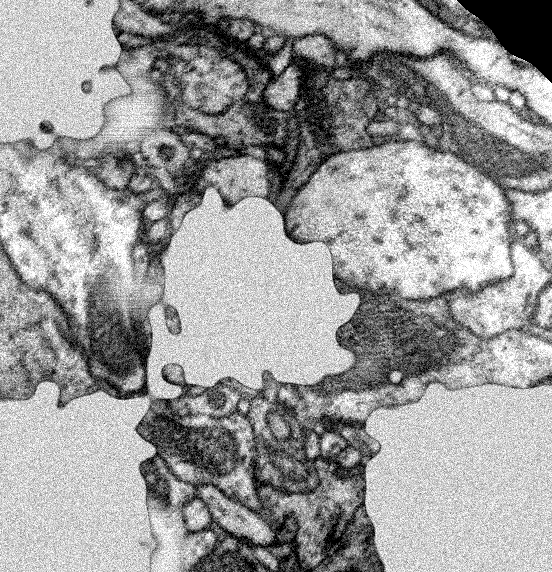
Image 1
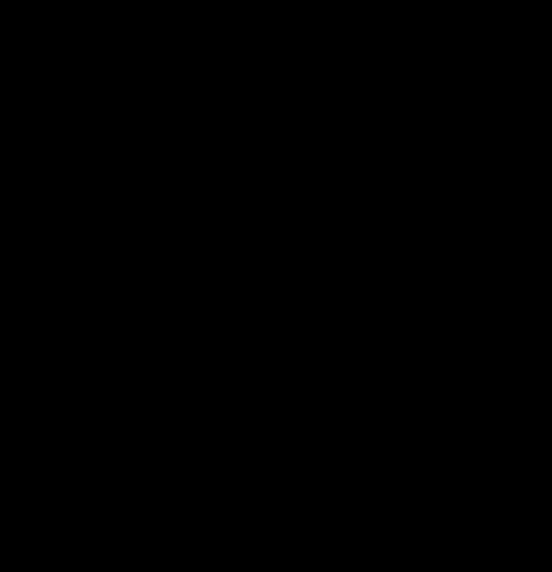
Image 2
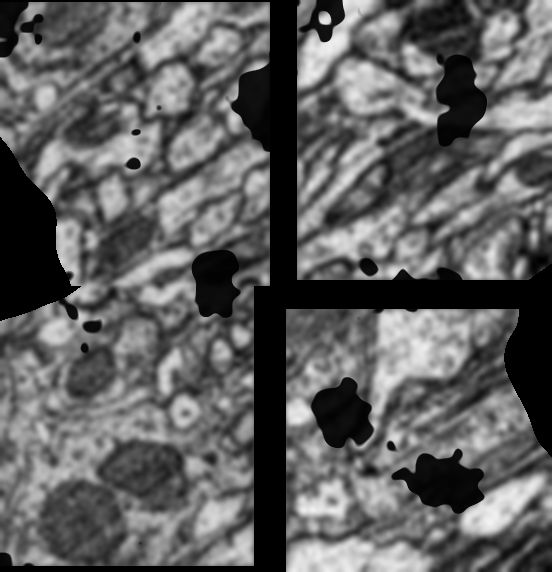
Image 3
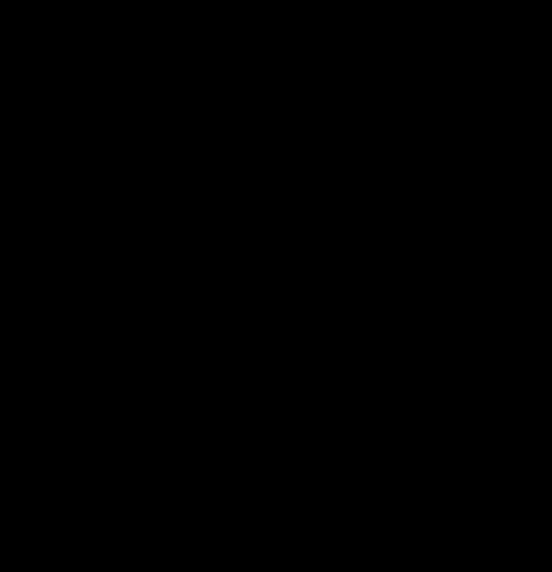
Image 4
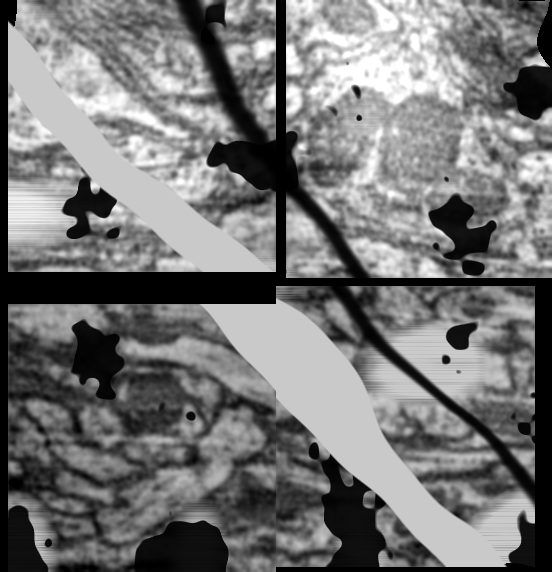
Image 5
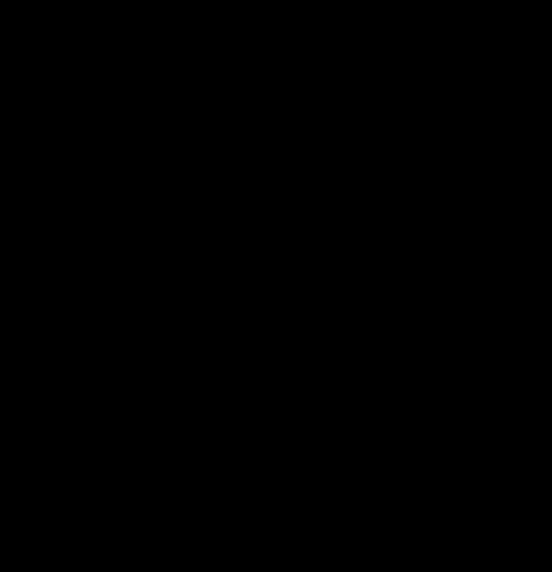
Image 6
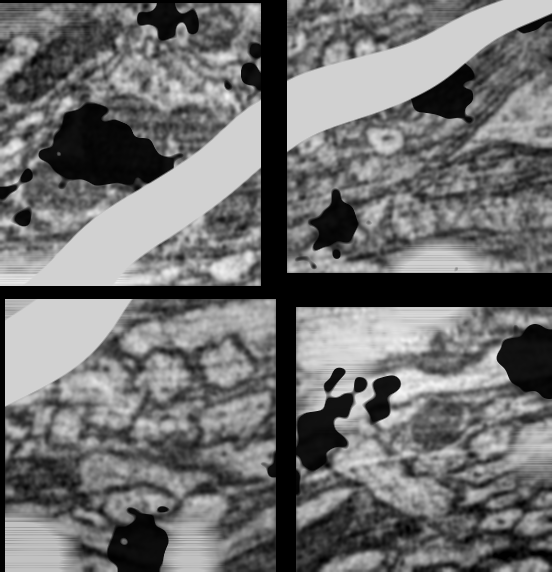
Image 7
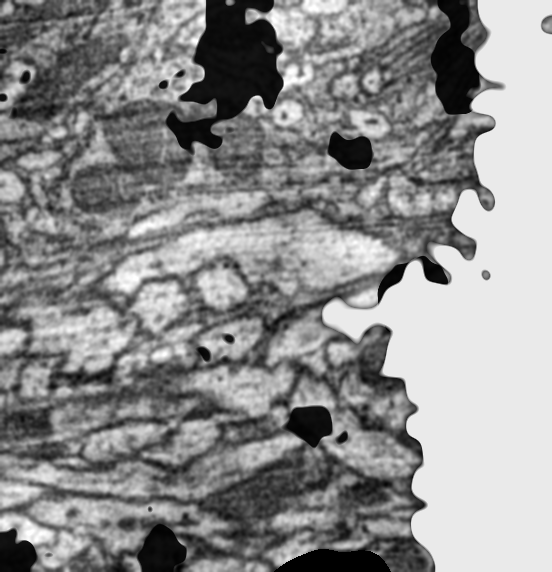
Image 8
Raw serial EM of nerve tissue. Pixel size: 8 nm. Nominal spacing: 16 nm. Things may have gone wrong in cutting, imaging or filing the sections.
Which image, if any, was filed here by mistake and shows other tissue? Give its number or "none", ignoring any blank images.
1

